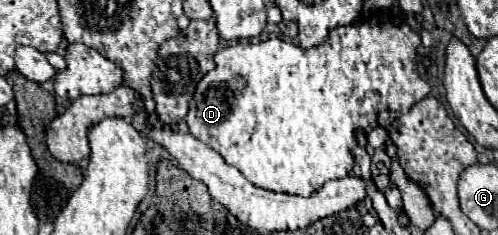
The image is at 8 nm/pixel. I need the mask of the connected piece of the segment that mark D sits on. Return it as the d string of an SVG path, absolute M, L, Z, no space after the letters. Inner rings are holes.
M374 16L374 21L366 21L362 25L346 25L346 27L336 27L330 31L330 35L326 37L326 41L318 47L310 47L310 49L302 49L298 45L286 43L278 37L260 41L260 43L248 43L248 45L232 45L226 49L220 49L214 55L216 67L212 71L208 71L200 83L196 85L194 97L190 101L190 109L186 115L186 123L190 127L190 133L200 139L202 143L206 143L208 147L212 147L216 153L220 153L224 157L224 161L228 165L234 165L250 183L254 183L256 187L268 189L268 191L280 191L280 193L290 193L290 195L300 195L300 197L308 197L314 189L322 187L326 181L330 179L340 179L344 175L348 175L352 171L352 147L356 145L354 139L354 131L356 129L364 129L366 133L370 129L376 127L376 117L382 109L392 109L392 111L400 111L406 113L414 103L418 103L420 99L424 99L426 95L430 95L432 87L422 81L418 77L416 71L416 53L420 47L420 35L410 29L410 25L406 25L400 19L392 19L391 16L387 18L378 18Z

